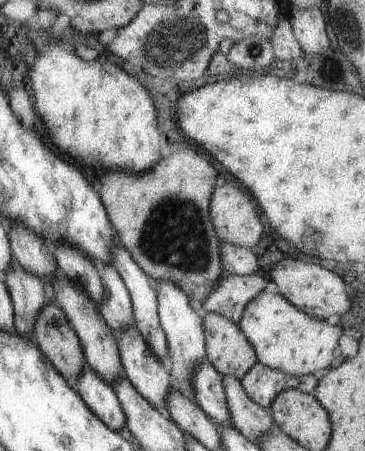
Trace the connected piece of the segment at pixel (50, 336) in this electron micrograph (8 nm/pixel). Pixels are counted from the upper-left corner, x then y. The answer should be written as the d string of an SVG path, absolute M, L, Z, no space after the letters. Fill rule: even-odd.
M53 301L39 310L32 335L42 355L72 384L86 366L82 347L66 315Z

